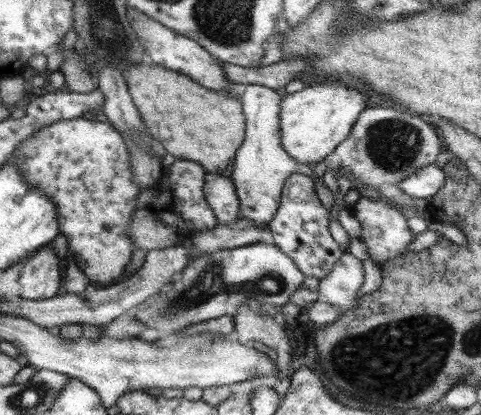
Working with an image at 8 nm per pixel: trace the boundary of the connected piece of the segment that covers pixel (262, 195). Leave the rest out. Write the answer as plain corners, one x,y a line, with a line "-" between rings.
257,84
247,85
238,99
244,114
244,140
235,152
232,175
229,178
232,180
239,201
239,217
253,221
256,227
267,228
265,224
273,218
279,206
283,185
287,183
286,178
293,172
311,178
317,198
329,211
334,204
334,193
323,185
321,177
317,178
314,175
312,171
314,164
300,165
293,162
293,158
285,154
285,150
281,150
279,111
282,98
279,96
279,91

